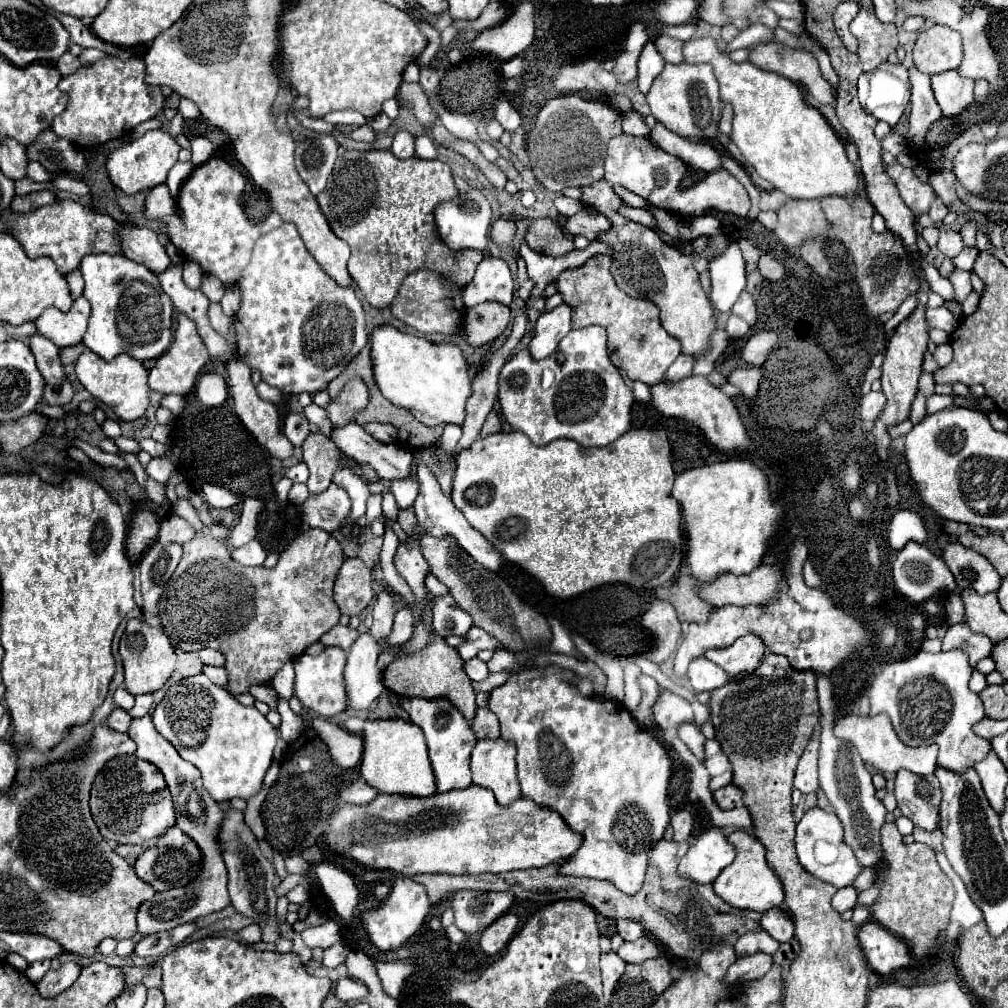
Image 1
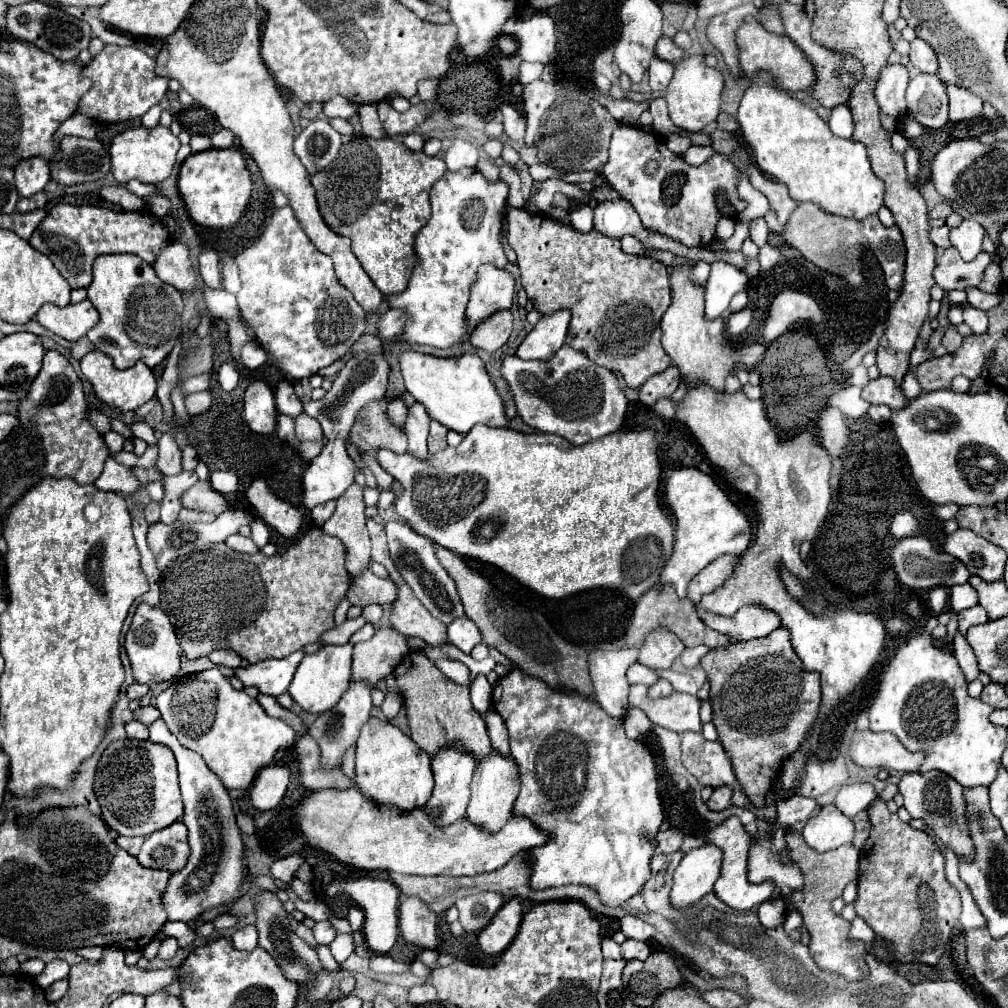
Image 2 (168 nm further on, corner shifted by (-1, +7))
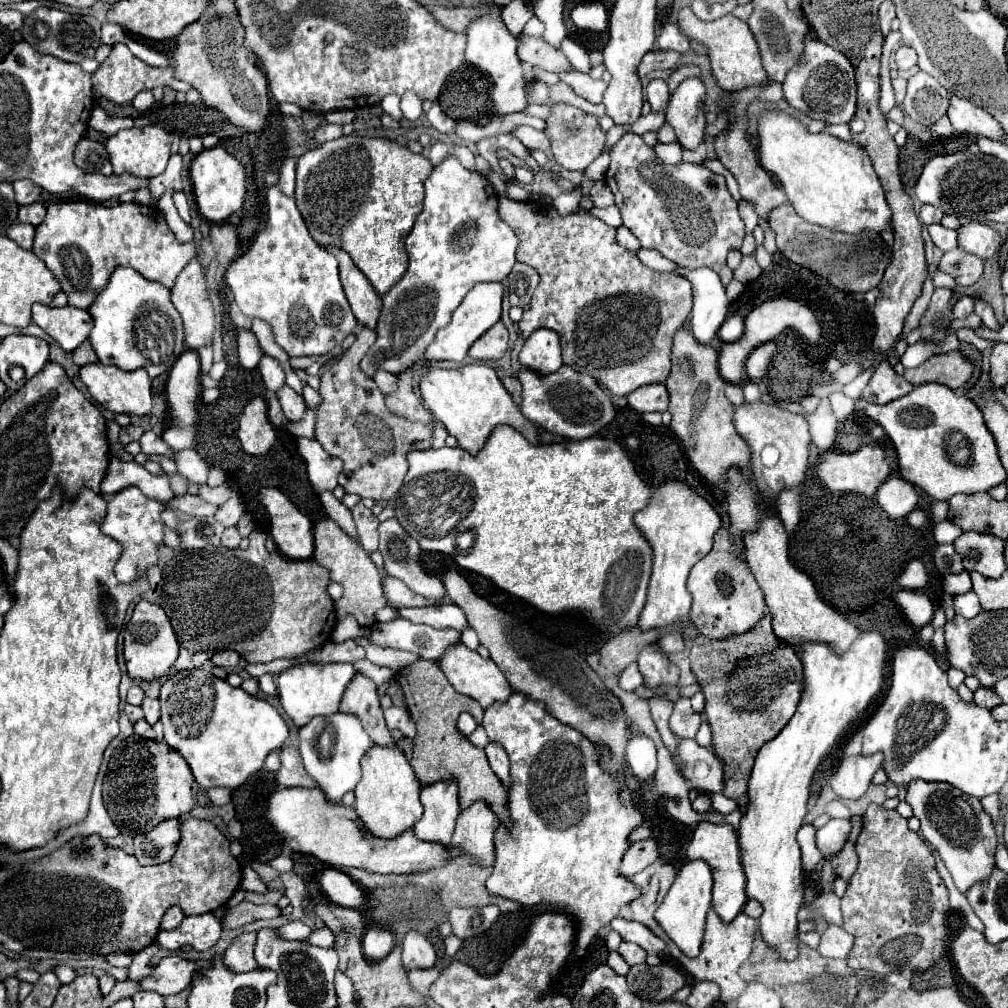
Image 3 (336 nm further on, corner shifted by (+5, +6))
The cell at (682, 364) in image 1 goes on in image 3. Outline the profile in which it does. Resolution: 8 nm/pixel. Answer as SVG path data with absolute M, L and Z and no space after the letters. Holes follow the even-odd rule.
M652 383L652 385L638 387L634 393L628 395L630 407L636 409L638 413L646 413L646 411L666 411L668 399L670 399L668 389L662 383Z

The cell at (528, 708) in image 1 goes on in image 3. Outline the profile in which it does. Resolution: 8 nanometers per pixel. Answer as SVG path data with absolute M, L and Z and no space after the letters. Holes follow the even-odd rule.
M516 691L508 697L506 703L490 705L484 711L482 723L486 727L488 739L500 743L506 749L512 775L506 803L510 813L510 827L500 823L494 833L496 863L492 875L486 881L486 887L494 895L514 899L524 905L558 905L576 911L572 915L578 919L578 941L572 957L578 959L586 953L598 929L618 917L618 911L624 903L638 899L642 893L638 885L618 873L622 857L632 845L628 837L644 821L634 801L638 781L634 781L634 775L630 775L628 765L624 765L622 777L606 771L600 765L600 761L610 761L612 757L606 745L594 745L578 729L568 727L556 717L548 715L546 705Z

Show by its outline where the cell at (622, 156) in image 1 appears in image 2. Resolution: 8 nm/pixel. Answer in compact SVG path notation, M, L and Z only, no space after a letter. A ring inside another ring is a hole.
M622 124L616 128L612 134L610 158L602 174L620 198L634 206L646 230L670 236L686 248L706 248L716 238L716 224L722 218L718 210L720 198L728 200L734 214L746 208L746 202L734 194L740 170L728 156L714 154L702 166L690 166L682 156L668 150L664 138L636 126Z

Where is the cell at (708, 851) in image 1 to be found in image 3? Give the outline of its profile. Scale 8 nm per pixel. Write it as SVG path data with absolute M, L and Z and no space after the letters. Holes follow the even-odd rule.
M696 859L696 861L686 861L670 891L666 893L664 901L660 903L660 907L656 909L654 917L656 921L662 925L662 929L668 933L668 937L684 951L684 955L688 957L696 957L700 951L700 943L702 943L702 935L704 935L704 921L706 921L706 911L710 909L710 891L712 891L712 871L706 865L706 861Z

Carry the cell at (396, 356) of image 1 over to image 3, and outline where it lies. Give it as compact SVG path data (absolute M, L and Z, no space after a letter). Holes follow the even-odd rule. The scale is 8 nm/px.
M472 363L460 369L428 367L428 371L420 377L418 389L424 407L430 409L432 415L446 427L446 431L456 437L458 445L470 453L476 453L482 447L496 425L510 425L532 443L538 443L536 425L522 417L518 405L512 401L510 393L504 389L494 369L488 365Z

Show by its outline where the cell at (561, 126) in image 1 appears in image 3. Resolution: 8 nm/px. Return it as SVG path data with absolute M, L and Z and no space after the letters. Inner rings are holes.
M566 103L552 107L550 117L546 119L544 133L552 145L554 161L560 167L570 169L570 171L584 171L598 155L602 155L602 151L606 147L606 133L600 129L598 119L594 115L585 113L573 105L566 105Z

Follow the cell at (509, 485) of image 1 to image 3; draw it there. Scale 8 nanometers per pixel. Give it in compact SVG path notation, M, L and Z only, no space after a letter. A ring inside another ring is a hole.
M498 425L494 433L490 433L490 441L482 447L482 453L472 455L466 453L462 447L442 447L442 449L428 449L428 451L412 451L408 455L408 473L404 479L404 485L400 493L396 495L396 517L400 517L400 525L414 537L422 549L436 551L454 557L454 561L470 571L476 571L488 579L492 579L500 589L504 589L510 595L516 595L530 605L538 607L544 613L562 613L562 611L582 611L588 615L590 623L606 637L612 637L616 633L622 633L624 629L638 623L638 617L642 613L642 605L646 601L646 587L650 579L652 569L652 553L650 543L642 533L638 533L638 527L634 525L634 515L644 509L650 501L650 487L640 479L636 473L636 465L630 459L628 451L614 439L602 439L602 437L590 437L582 441L564 441L564 443L550 443L550 445L532 445L526 441L518 431ZM464 531L474 531L474 547L468 555L460 555L456 551L456 539Z

